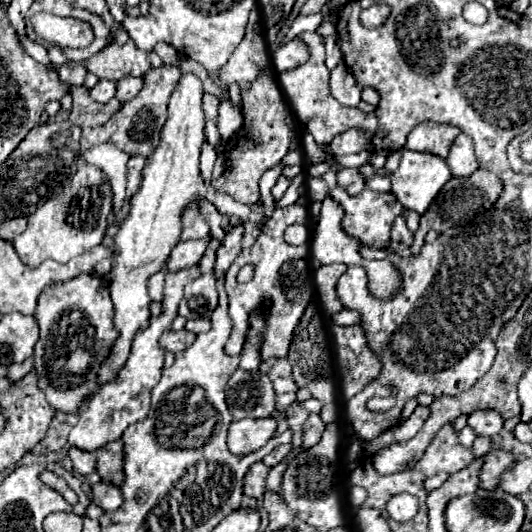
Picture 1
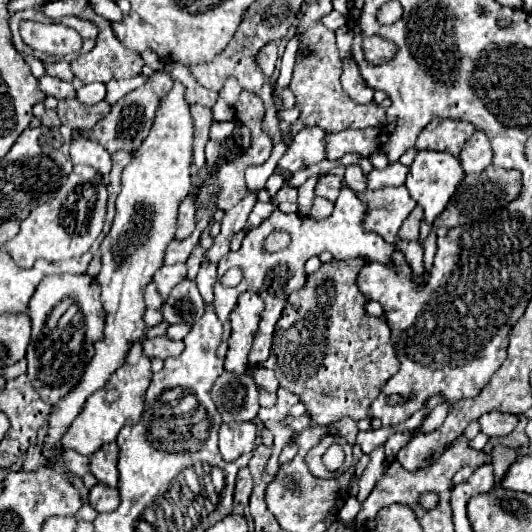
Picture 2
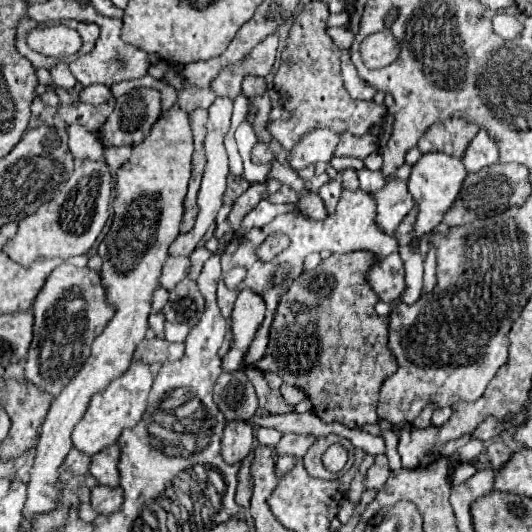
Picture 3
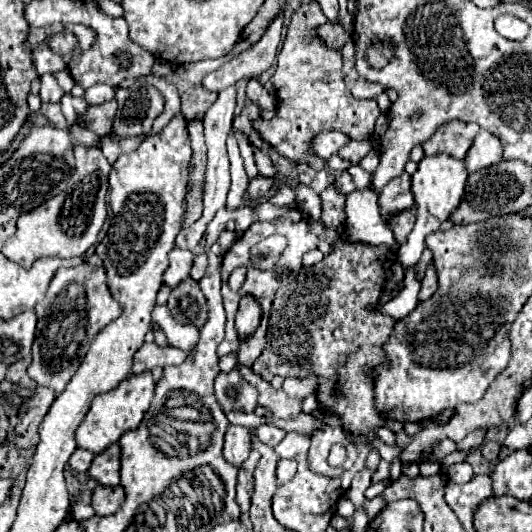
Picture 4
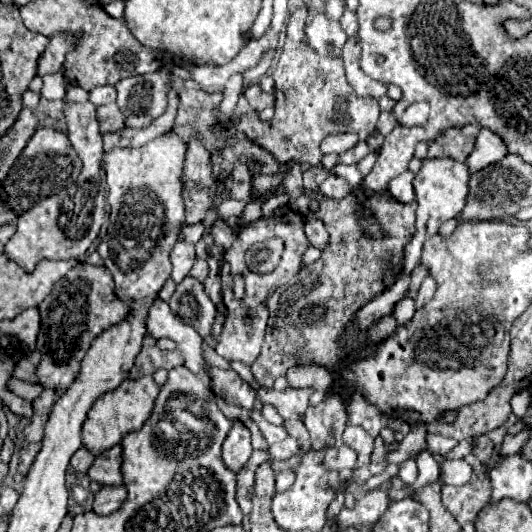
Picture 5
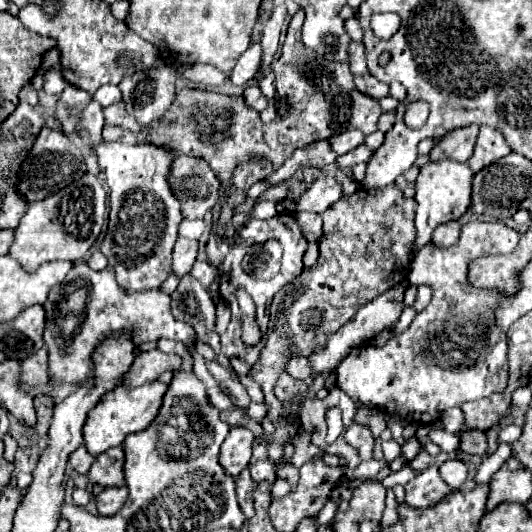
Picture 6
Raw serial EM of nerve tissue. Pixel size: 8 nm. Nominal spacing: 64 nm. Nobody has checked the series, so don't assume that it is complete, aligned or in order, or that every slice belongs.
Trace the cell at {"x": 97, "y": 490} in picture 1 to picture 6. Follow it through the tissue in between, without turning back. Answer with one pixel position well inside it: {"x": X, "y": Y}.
{"x": 109, "y": 502}

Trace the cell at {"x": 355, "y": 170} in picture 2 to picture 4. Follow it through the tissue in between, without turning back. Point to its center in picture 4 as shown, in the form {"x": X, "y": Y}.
{"x": 346, "y": 185}

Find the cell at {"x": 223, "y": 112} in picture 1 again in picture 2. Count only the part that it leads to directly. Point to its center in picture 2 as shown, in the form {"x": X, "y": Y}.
{"x": 219, "y": 130}

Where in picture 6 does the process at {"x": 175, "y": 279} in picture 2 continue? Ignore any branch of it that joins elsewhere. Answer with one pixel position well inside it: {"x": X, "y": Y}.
{"x": 185, "y": 255}

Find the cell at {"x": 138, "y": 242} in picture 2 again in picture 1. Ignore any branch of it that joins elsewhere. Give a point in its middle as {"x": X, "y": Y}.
{"x": 172, "y": 179}

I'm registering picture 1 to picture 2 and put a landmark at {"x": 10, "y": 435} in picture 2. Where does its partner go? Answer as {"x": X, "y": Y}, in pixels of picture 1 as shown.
{"x": 16, "y": 433}

